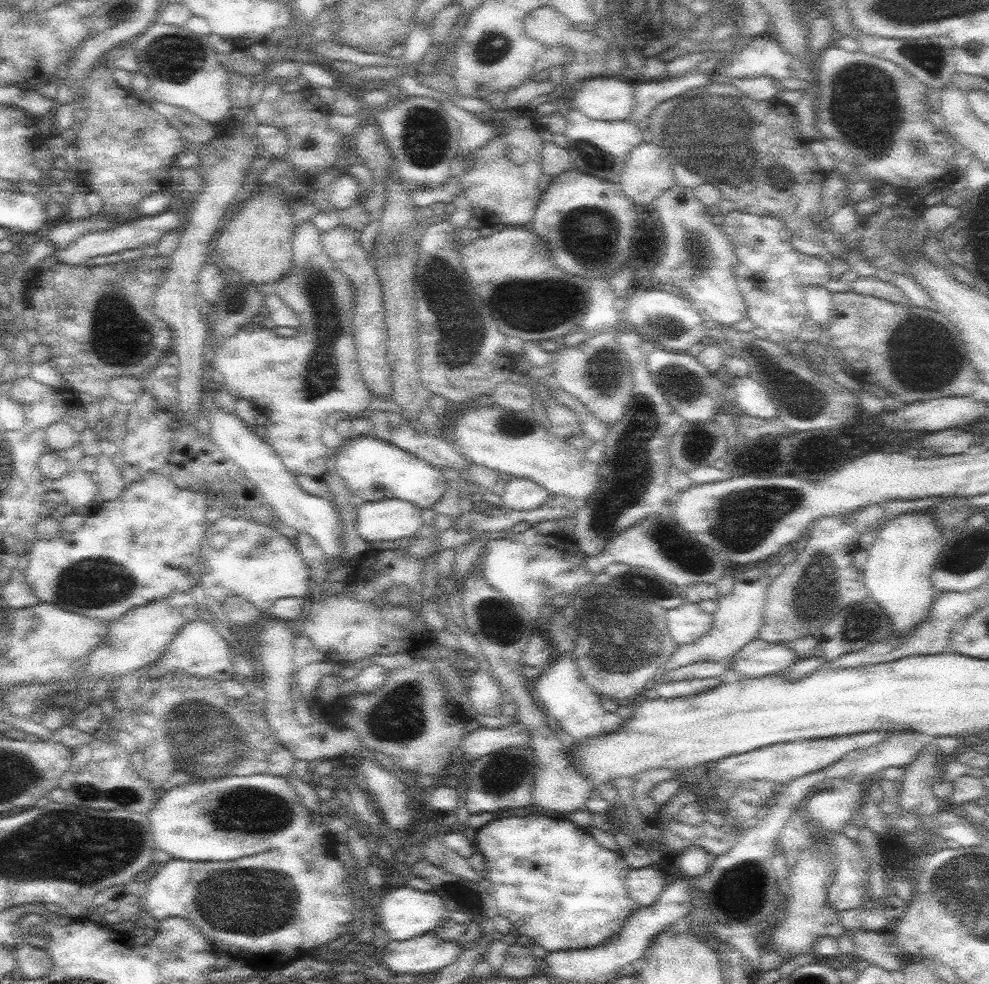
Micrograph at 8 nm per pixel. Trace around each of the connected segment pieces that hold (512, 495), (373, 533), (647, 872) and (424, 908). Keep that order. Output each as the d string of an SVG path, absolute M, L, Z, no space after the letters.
M525 477L505 479L505 482L507 485L501 493L501 506L508 507L510 510L534 510L542 506L549 495L546 488Z
M404 499L361 502L357 509L359 535L367 542L412 537L424 525L422 511Z
M650 864L644 868L631 869L628 880L626 880L630 898L636 900L640 907L655 904L667 886L666 874L659 870L655 864Z
M408 886L397 887L385 892L384 900L380 900L378 906L377 922L382 925L390 941L404 941L415 937L423 936L440 927L450 917L448 906L444 904L442 897L434 890L432 892L421 892L408 888Z

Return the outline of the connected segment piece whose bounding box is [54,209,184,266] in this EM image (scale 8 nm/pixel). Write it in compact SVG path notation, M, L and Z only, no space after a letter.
M167 209L162 214L156 216L141 216L137 219L128 219L120 222L117 227L110 230L89 232L81 236L76 242L69 244L66 248L58 249L54 254L62 264L69 264L70 266L85 264L85 262L96 256L105 256L130 250L133 248L144 248L146 244L155 245L162 238L165 232L174 228L181 229L184 220L180 217L178 212Z

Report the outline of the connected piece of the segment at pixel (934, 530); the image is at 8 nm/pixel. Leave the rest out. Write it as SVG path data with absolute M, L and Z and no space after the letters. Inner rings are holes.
M923 510L903 513L893 519L885 520L884 524L879 527L876 540L868 547L869 556L863 570L863 579L871 592L871 597L876 600L881 608L884 608L883 611L886 611L886 614L891 618L893 631L889 636L890 638L894 635L904 635L906 637L931 613L932 605L938 595L931 576L936 560L942 554L944 542L947 542L940 532L942 530L939 527L939 522L932 512Z

